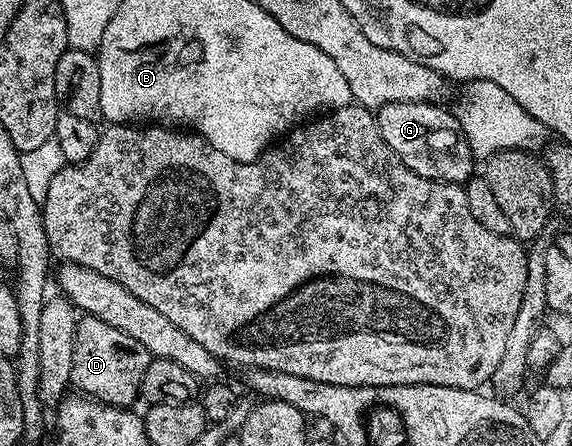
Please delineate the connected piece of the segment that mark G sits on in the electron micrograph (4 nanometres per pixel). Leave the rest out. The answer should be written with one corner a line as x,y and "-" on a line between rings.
402,101
379,108
375,112
375,117
386,145
390,145
392,152
414,173
418,173
427,179
436,179
439,183
458,183
461,185
473,178
472,163
474,164
474,156
472,150
460,128
460,120
449,108
447,111
444,105

